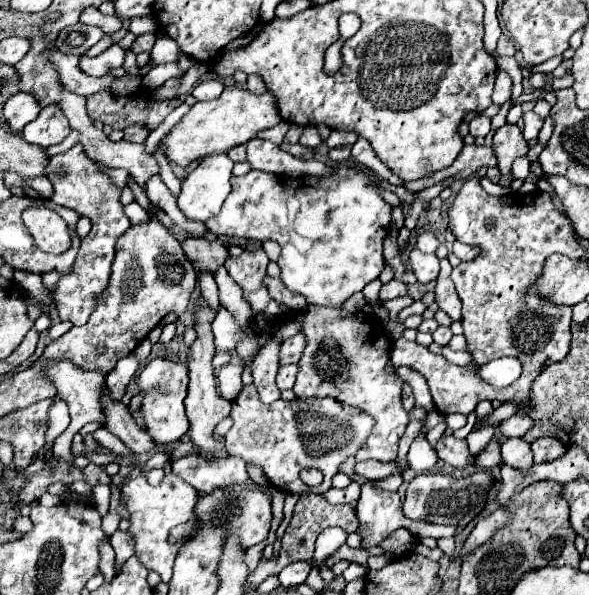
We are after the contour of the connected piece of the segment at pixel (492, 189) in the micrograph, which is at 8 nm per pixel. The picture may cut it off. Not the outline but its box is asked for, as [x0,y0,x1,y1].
[479,176,512,196]

